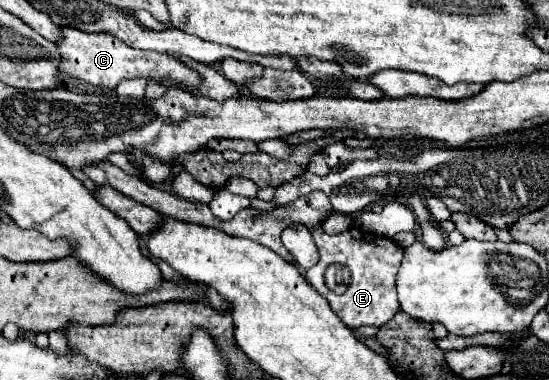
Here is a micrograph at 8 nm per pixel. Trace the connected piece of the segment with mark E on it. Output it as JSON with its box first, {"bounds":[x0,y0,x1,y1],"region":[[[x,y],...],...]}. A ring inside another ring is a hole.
{"bounds":[306,226,402,328],"region":[[[318,226],[312,230],[312,236],[320,252],[320,262],[306,272],[306,280],[328,300],[330,308],[334,308],[348,328],[386,324],[400,310],[396,272],[402,262],[402,246],[360,228],[330,236]]]}

